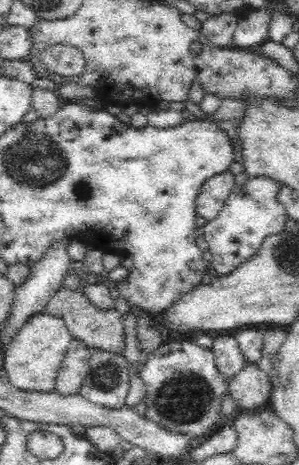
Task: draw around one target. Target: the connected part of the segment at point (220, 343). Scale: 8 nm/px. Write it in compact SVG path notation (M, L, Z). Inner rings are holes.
M233 335L216 338L210 349L215 355L217 368L227 377L227 380L247 363Z

